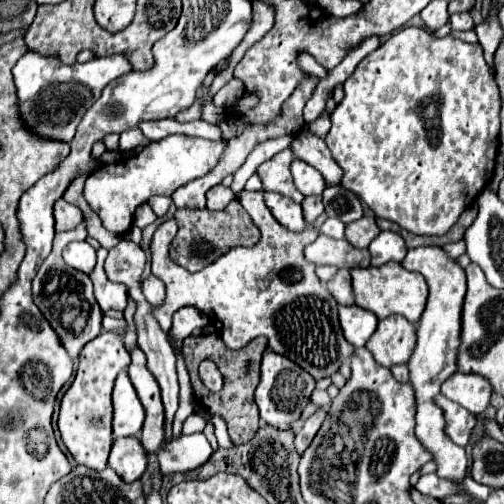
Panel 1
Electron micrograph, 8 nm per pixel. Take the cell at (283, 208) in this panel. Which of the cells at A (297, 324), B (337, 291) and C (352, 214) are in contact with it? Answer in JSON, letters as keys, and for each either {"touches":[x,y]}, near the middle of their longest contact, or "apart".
{"A":{"touches":[276,219]},"B":"apart","C":"apart"}

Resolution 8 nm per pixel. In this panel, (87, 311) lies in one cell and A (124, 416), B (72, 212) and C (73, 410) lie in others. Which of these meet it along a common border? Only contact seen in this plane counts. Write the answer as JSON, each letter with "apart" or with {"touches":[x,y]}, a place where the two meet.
{"A":"apart","B":{"touches":[69,229]},"C":{"touches":[90,341]}}

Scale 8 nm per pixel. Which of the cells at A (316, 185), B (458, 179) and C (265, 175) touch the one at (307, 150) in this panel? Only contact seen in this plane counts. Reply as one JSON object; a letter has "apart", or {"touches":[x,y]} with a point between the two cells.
{"A":{"touches":[314,168]},"B":{"touches":[334,159]},"C":{"touches":[292,152]}}

